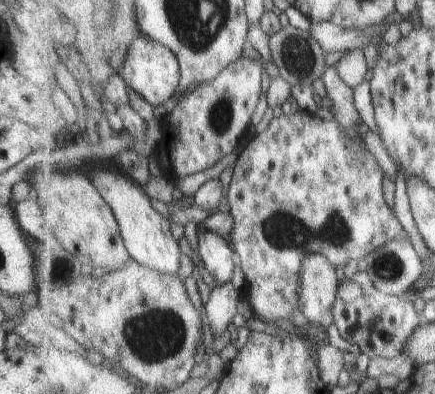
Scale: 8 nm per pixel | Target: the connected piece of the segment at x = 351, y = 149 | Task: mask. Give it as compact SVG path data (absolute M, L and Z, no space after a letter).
M300 109L295 114L283 114L280 117L274 118L270 126L264 132L258 134L254 141L245 147L245 150L240 153L235 164L233 180L228 193L227 207L232 210L235 219L237 219L237 231L235 231L233 237L233 245L238 252L238 258L241 259L243 270L250 283L250 300L254 310L269 320L291 320L295 309L300 308L299 301L301 301L303 285L303 263L305 263L305 257L309 253L325 253L325 256L330 257L331 261L338 268L344 268L354 260L361 261L361 259L367 259L371 253L377 251L377 249L381 249L384 245L391 243L391 241L407 239L407 241L415 243L413 237L411 237L411 233L407 231L407 227L403 225L395 208L387 199L386 177L387 173L383 171L377 155L371 153L361 139L351 137L347 133L347 129L337 119L327 120L308 110Z

